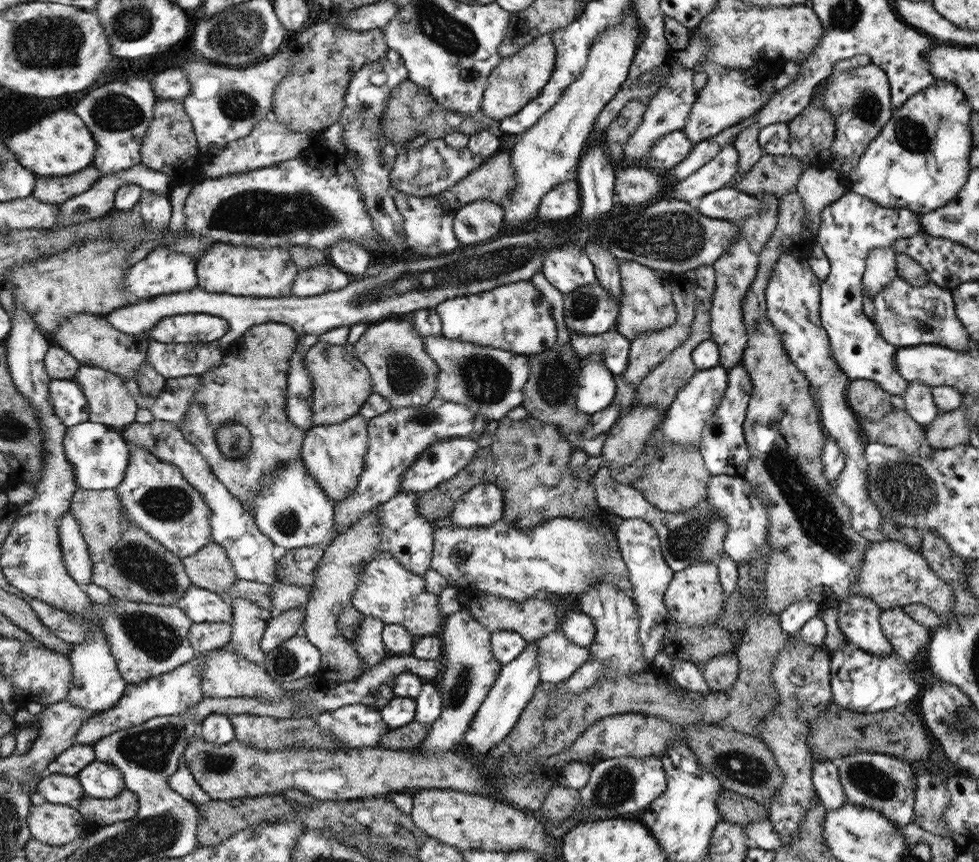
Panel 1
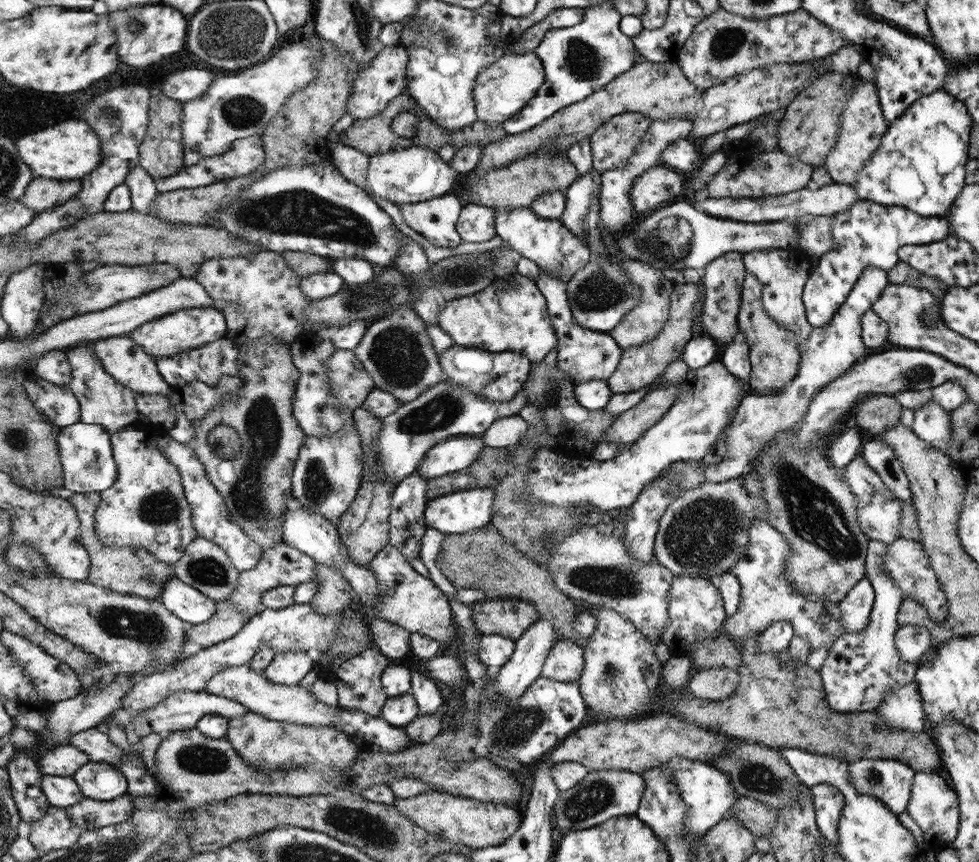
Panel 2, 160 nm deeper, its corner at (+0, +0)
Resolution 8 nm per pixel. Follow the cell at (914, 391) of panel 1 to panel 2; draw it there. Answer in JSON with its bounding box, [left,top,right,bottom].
[912,400,953,451]

